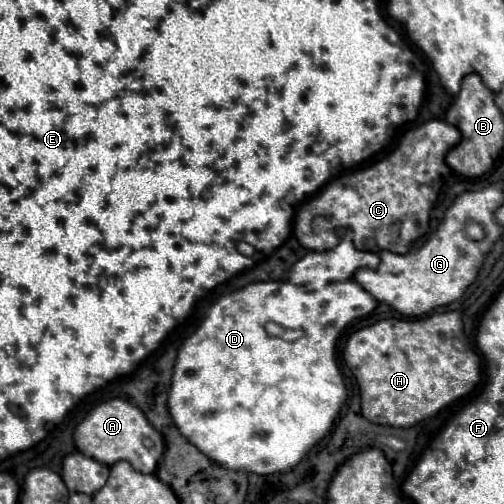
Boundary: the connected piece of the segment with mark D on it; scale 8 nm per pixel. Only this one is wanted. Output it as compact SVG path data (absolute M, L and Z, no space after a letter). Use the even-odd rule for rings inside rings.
M353 280L333 282L315 292L303 292L289 282L253 282L219 298L177 354L167 400L173 424L205 456L229 470L267 476L295 468L325 438L347 400L347 388L335 362L337 338L349 322L367 316L375 306L373 296ZM267 322L283 328L311 328L311 336L295 342L271 338L265 332Z

